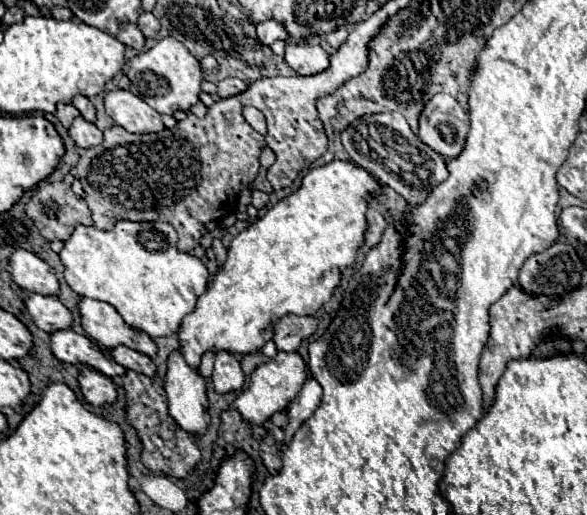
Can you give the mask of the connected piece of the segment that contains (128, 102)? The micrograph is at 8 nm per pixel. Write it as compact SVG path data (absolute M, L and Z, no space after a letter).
M111 90L105 96L105 110L115 120L115 124L123 126L127 132L143 134L165 130L161 114L129 90Z

